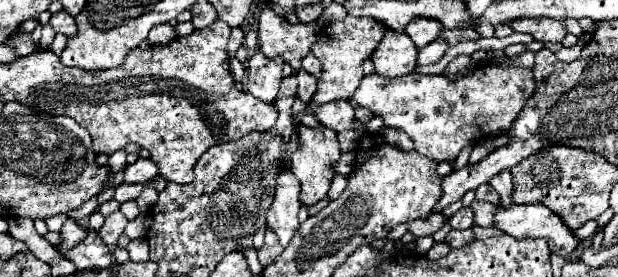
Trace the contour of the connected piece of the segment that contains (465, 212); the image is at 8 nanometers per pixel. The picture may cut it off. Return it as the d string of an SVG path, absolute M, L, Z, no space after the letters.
M469 206L461 208L457 214L453 214L449 218L449 224L451 224L451 228L471 228L473 226L473 210Z

